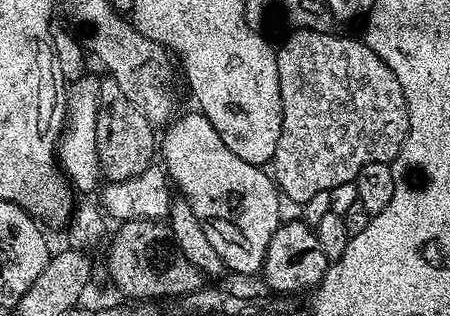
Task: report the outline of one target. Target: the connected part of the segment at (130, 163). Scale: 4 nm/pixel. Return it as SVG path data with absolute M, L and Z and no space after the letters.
M105 76L99 84L97 149L101 174L108 181L134 179L134 175L142 175L142 171L146 171L157 156L157 130L146 119L146 115L142 115L142 111L138 111L138 107L134 107L134 103L126 99L125 93L118 87L118 83L114 83L112 77Z

